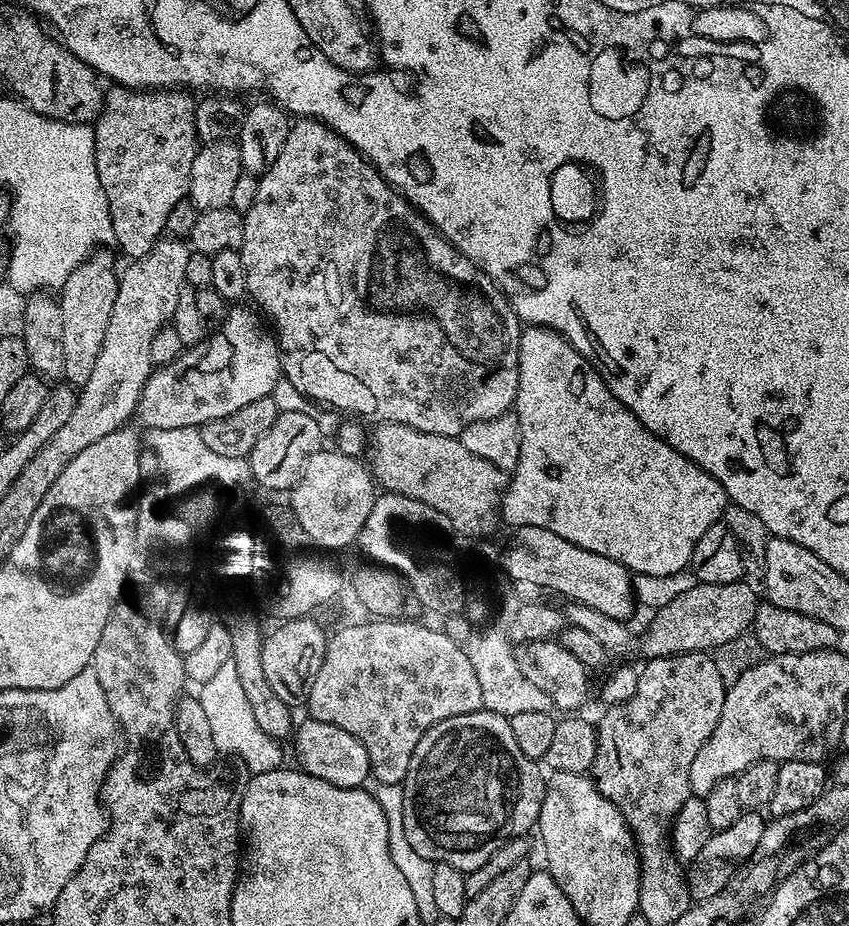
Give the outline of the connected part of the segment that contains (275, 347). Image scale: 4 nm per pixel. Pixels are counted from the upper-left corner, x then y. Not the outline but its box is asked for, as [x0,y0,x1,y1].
[135,306,282,430]

